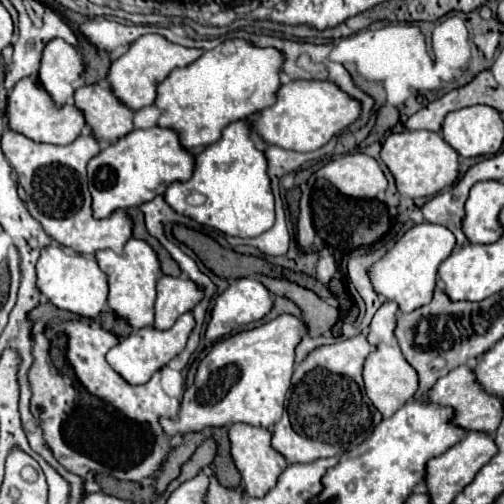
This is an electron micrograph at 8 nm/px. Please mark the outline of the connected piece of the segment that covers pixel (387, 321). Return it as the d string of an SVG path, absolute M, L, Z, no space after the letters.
M384 302L380 306L380 310L376 312L376 316L372 318L368 340L376 346L376 350L370 352L370 356L366 358L366 364L364 364L366 394L372 400L372 404L386 418L390 418L390 414L394 414L400 406L410 402L418 390L418 372L406 362L406 358L398 346L398 340L394 338L396 314L398 314L398 306L394 306L394 302Z

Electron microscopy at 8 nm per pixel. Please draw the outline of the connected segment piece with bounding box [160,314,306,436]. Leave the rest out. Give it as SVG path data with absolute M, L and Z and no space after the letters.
M282 314L262 326L216 342L200 362L194 384L184 394L178 420L160 420L166 434L186 434L204 430L206 426L230 426L234 422L270 430L283 415L284 396L294 372L296 346L304 334L306 326L302 326L300 318Z

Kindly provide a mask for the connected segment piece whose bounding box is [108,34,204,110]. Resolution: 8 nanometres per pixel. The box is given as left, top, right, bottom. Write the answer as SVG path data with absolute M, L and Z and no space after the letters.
M144 34L140 36L126 54L122 54L118 60L112 62L108 72L108 82L112 92L132 110L140 110L144 106L150 106L156 100L156 86L174 70L180 66L188 66L198 56L202 56L202 48L186 48L180 44L174 44L166 40L160 34Z

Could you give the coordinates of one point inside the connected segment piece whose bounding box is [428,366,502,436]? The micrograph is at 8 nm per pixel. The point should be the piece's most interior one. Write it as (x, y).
(473, 409)

